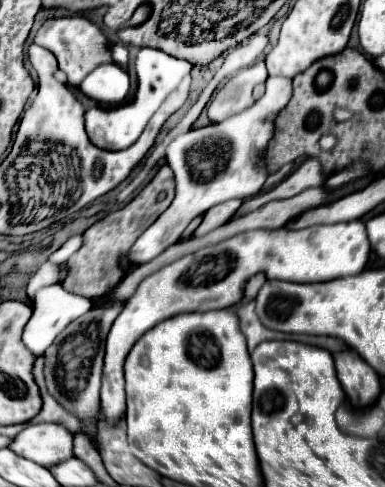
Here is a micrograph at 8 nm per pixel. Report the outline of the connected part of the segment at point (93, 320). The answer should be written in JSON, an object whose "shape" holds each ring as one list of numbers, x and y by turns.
{"shape":[[109,305,109,307,93,307,83,317,73,321,57,339,55,343,45,351,45,381,49,393,71,413,81,417,83,421,91,423,95,421,97,407,99,407,99,389,101,389,101,371,103,371,103,355,105,355,105,339,107,333,115,321,115,317,121,313,121,305]]}

